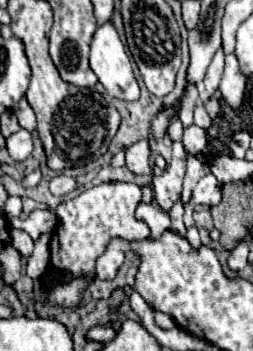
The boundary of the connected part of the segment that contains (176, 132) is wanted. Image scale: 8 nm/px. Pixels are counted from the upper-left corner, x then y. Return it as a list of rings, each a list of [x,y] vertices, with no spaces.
[[[175,111],[175,117],[173,117],[173,119],[171,119],[171,123],[170,123],[169,129],[168,129],[168,133],[170,135],[171,140],[173,142],[182,140],[183,131],[184,131],[184,128],[179,119],[178,111]]]

